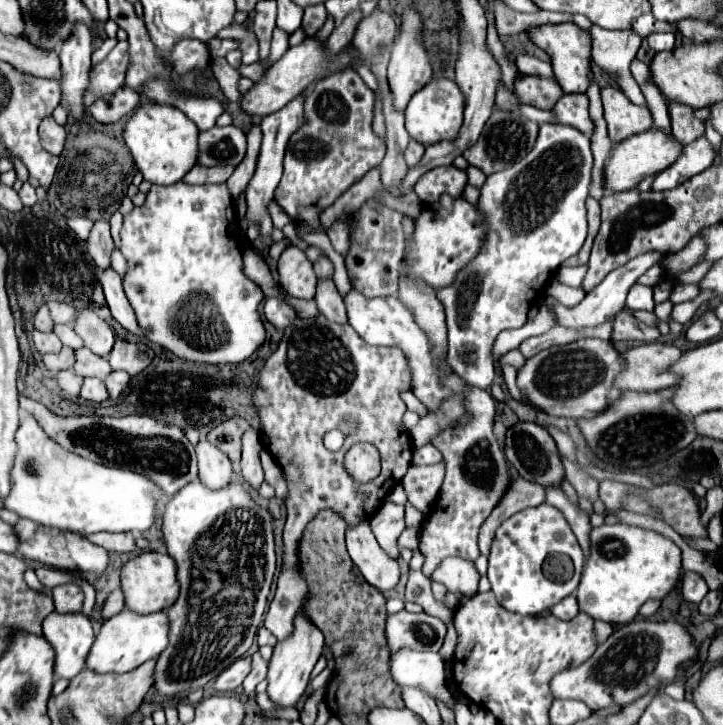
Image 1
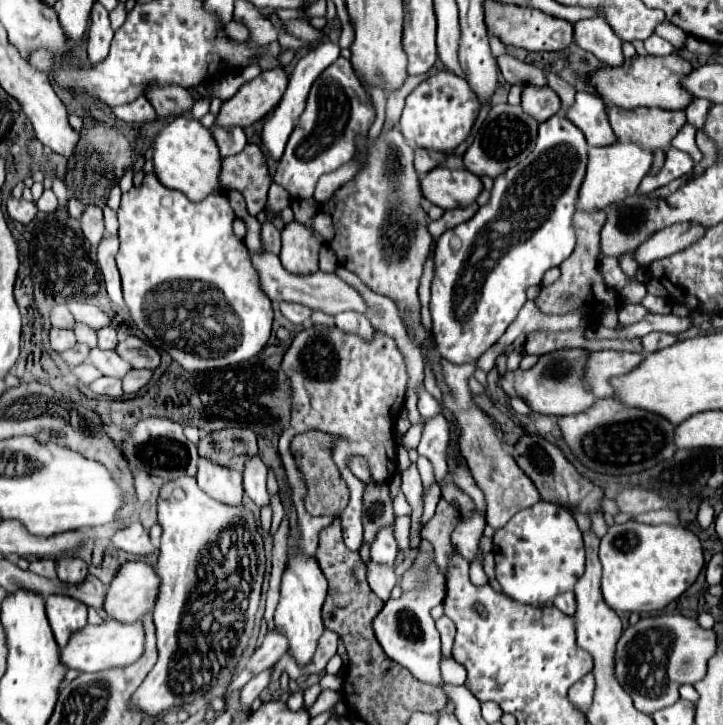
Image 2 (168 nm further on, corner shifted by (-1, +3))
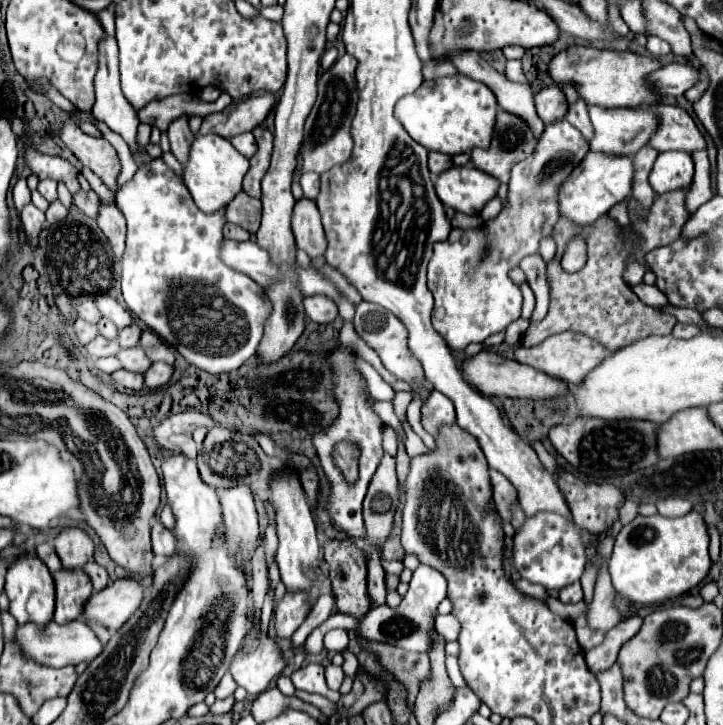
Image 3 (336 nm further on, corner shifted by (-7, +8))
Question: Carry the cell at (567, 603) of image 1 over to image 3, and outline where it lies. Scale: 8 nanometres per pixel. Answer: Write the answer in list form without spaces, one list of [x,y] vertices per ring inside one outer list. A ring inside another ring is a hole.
[[[574,582],[574,584],[566,586],[566,588],[562,588],[560,590],[560,600],[564,604],[568,604],[568,602],[580,602],[582,600],[582,586],[580,586],[580,582]]]

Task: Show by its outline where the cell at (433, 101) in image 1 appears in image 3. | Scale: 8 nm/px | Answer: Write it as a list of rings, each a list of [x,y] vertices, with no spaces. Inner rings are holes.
[[[462,74],[424,80],[414,94],[404,96],[396,104],[396,118],[414,140],[428,152],[444,152],[448,156],[468,154],[472,148],[488,148],[496,112],[498,104],[494,92],[490,92],[486,84],[474,82]]]

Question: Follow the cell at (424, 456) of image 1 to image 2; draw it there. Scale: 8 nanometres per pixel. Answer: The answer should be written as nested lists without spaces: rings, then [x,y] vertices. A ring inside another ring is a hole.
[[[442,415],[426,419],[422,439],[418,445],[418,455],[424,455],[434,465],[436,481],[440,483],[446,475],[446,451],[448,451],[448,421]]]

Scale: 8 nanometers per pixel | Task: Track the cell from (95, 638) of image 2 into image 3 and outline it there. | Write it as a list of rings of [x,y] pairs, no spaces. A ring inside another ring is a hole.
[[[54,620],[48,622],[48,628],[36,628],[36,624],[24,624],[24,626],[16,626],[16,636],[14,642],[18,644],[20,652],[44,666],[52,666],[52,668],[62,668],[62,666],[74,666],[80,662],[92,662],[100,652],[102,652],[102,644],[96,638],[96,634],[86,626],[84,620],[72,620],[72,624],[56,624]]]

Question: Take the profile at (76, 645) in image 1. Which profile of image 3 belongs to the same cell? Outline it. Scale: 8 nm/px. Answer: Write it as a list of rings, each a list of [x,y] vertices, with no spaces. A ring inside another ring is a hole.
[[[62,568],[54,574],[56,582],[56,610],[54,620],[58,624],[66,624],[70,620],[76,620],[82,616],[84,602],[92,596],[94,588],[88,580],[88,574],[82,568],[76,568],[76,572],[68,572]]]

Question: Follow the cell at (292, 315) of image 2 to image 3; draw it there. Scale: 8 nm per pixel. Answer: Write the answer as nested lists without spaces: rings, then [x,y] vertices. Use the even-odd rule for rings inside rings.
[[[308,296],[304,298],[306,316],[318,324],[330,324],[338,316],[338,306],[328,296]]]

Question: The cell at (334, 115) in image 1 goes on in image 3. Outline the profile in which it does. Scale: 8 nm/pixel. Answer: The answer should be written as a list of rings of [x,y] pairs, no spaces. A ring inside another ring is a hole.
[[[350,54],[340,56],[318,80],[318,100],[306,120],[304,128],[304,144],[300,150],[302,160],[302,172],[326,172],[336,164],[344,164],[352,154],[352,136],[350,136],[350,124],[356,112],[358,102],[358,90],[356,90],[356,60]]]

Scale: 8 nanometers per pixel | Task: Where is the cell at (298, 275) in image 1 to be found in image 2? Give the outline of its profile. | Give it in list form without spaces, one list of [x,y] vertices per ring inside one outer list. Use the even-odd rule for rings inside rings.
[[[288,223],[282,231],[280,261],[286,271],[306,275],[318,271],[318,249],[320,243],[312,237],[312,231],[302,223]]]

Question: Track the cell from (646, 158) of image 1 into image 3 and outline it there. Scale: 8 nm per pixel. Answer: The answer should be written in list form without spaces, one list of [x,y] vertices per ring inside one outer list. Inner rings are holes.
[[[588,152],[582,162],[572,170],[572,174],[560,186],[558,212],[560,218],[568,218],[574,224],[594,224],[600,216],[604,216],[614,204],[622,202],[632,192],[632,158],[628,156],[602,156],[596,152]]]

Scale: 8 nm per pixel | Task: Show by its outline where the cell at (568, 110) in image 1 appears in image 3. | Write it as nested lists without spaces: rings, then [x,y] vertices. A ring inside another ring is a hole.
[[[642,104],[634,108],[600,108],[600,106],[588,106],[592,126],[596,130],[596,136],[590,142],[590,150],[608,154],[608,156],[634,156],[640,148],[648,144],[652,138],[654,128],[658,126],[656,108],[658,104]]]

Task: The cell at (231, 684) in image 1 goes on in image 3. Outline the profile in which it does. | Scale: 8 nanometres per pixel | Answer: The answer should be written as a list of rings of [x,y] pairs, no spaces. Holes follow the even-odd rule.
[[[286,592],[274,612],[278,638],[280,640],[290,638],[298,630],[298,626],[306,620],[308,612],[310,608],[308,600],[304,600],[304,592],[296,592],[296,596],[292,596],[292,592]]]

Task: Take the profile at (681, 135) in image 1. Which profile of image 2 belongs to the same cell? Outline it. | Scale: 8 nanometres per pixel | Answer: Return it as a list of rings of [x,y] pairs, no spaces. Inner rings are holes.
[[[686,123],[686,125],[678,131],[678,135],[672,139],[672,147],[690,153],[690,155],[694,157],[694,161],[700,162],[704,155],[702,155],[702,151],[696,147],[696,143],[694,143],[694,135],[696,135],[696,127],[690,125],[690,123]]]

